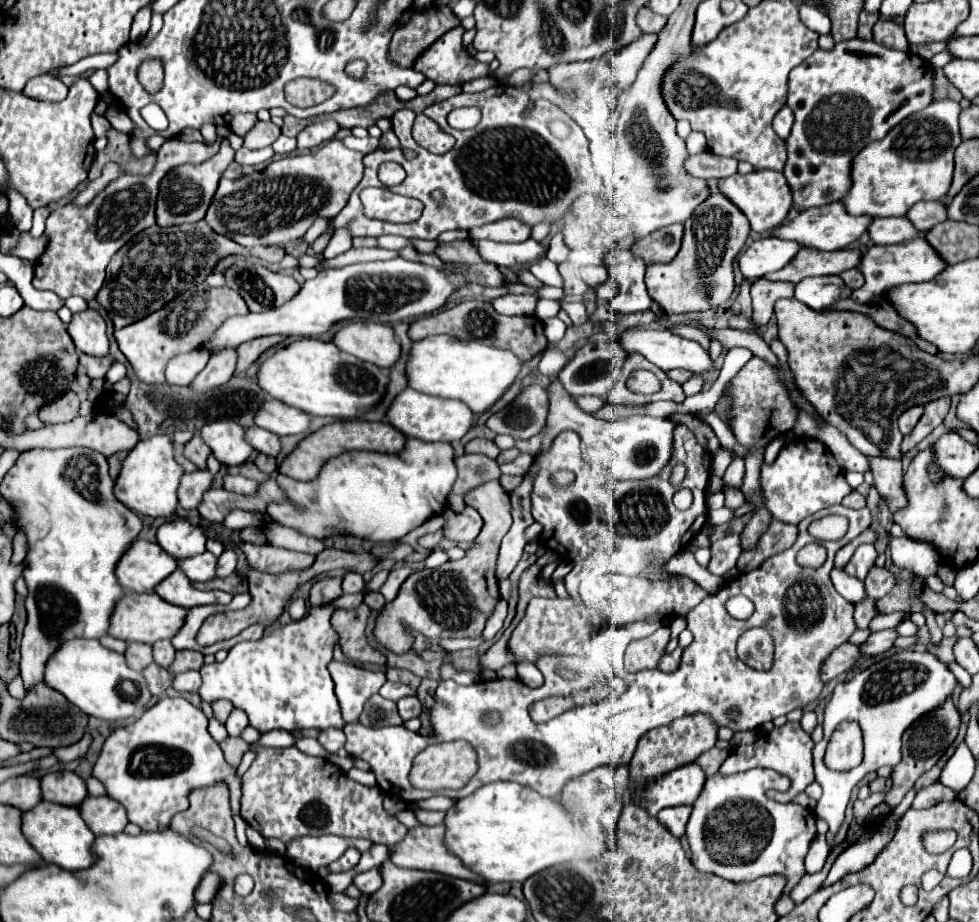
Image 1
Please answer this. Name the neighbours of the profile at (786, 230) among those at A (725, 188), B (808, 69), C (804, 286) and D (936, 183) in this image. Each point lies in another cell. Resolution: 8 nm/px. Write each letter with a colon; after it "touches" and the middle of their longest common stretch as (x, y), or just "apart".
A: touches (778, 226)
B: touches (819, 206)
C: apart
D: touches (853, 214)

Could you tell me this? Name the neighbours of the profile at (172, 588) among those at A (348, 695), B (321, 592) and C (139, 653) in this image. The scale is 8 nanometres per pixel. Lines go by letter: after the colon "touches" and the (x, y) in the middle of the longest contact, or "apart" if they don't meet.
A: apart
B: apart
C: apart

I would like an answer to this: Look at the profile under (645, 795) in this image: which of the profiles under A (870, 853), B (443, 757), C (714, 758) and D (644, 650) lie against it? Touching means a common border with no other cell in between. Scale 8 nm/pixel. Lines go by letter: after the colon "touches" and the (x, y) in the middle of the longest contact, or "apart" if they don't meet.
A: apart
B: apart
C: touches (701, 768)
D: apart

